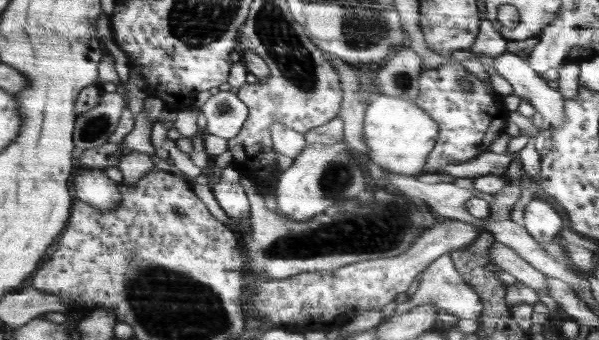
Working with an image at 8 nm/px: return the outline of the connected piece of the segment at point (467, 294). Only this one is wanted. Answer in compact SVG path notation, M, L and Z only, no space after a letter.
M451 252L443 254L441 258L431 263L431 266L427 266L427 269L423 271L417 292L409 297L406 302L399 304L394 312L398 316L425 302L433 302L439 306L441 311L456 315L459 319L478 319L481 311L483 311L483 302L479 294L459 276L459 272L455 269L451 259Z

